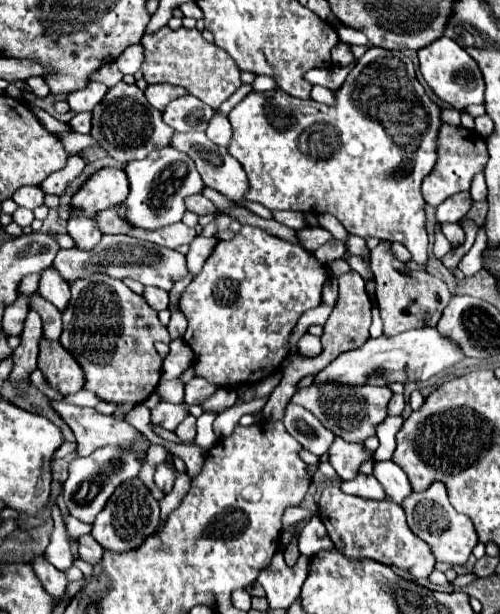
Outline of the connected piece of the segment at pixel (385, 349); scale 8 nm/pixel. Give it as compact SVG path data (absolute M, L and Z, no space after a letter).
M422 327L394 337L382 335L378 339L368 339L362 347L338 355L326 369L314 375L314 385L388 385L396 381L428 381L462 359L464 355L460 353L460 347L452 345L436 327Z

